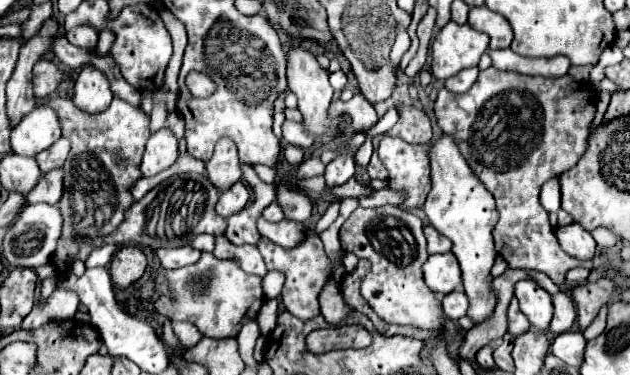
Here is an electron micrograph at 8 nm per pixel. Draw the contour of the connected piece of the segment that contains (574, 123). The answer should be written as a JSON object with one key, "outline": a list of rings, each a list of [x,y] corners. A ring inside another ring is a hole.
{"outline":[[[491,66],[479,74],[469,92],[455,94],[443,88],[435,100],[435,116],[439,128],[455,136],[455,142],[465,154],[469,166],[477,172],[479,180],[497,200],[499,222],[493,230],[495,250],[507,260],[509,268],[545,272],[557,286],[565,282],[565,274],[571,268],[592,270],[592,260],[577,260],[561,250],[549,224],[547,210],[541,210],[539,190],[547,180],[569,170],[569,166],[575,166],[577,158],[581,158],[585,152],[585,138],[589,136],[589,126],[597,112],[593,98],[597,98],[593,86],[589,82],[579,84],[571,76],[527,76],[519,72],[501,72]]]}

